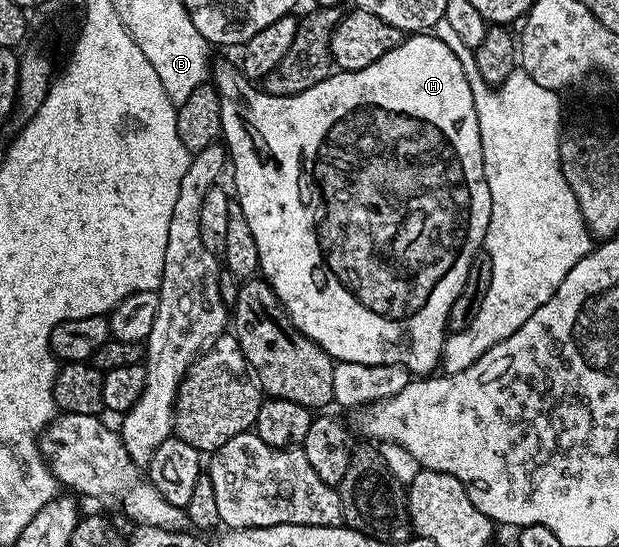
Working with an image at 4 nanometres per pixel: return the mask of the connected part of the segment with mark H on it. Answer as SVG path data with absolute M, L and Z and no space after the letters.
M427 32L408 35L398 47L386 51L382 59L370 63L370 67L333 72L326 80L293 97L270 95L249 81L233 62L232 65L228 61L213 64L210 81L220 96L220 132L230 158L232 181L236 184L234 197L240 202L242 215L246 215L246 223L250 223L250 231L254 231L263 280L276 292L294 327L318 343L322 351L332 356L333 362L401 365L412 375L431 374L435 370L432 368L440 365L450 307L454 307L454 299L458 299L462 283L466 283L474 255L481 252L490 223L490 187L484 174L478 115L458 55L435 35Z

